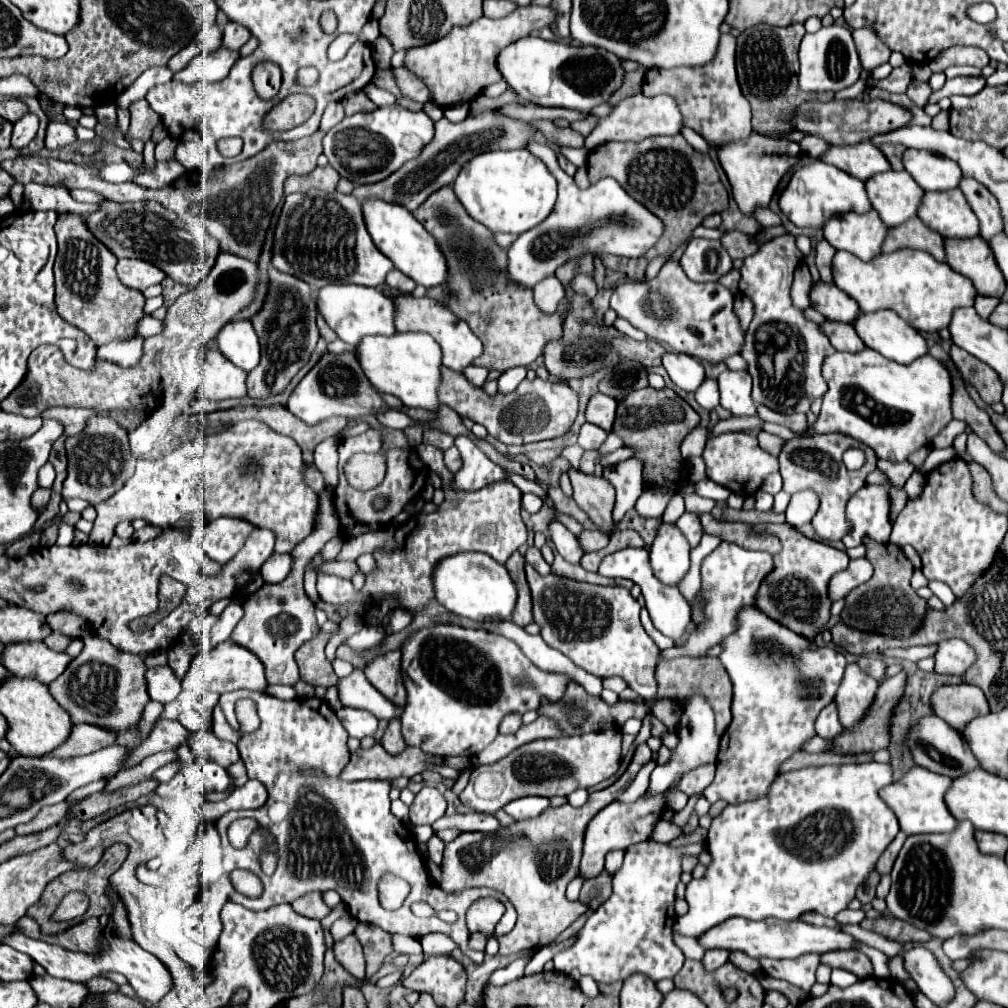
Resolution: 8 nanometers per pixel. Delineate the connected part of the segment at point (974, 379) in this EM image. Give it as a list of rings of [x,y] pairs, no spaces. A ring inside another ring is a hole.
[[[956,344],[950,346],[950,358],[960,370],[966,384],[974,386],[986,404],[1000,402],[1004,386],[1000,382],[1000,376],[994,372],[994,368],[980,362],[976,356],[970,356],[966,350],[958,348]]]

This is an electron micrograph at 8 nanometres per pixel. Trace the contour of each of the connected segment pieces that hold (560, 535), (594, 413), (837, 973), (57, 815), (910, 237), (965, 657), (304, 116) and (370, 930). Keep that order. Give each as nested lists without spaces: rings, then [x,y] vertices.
[[[552,522],[552,524],[550,524],[550,538],[552,538],[556,550],[560,552],[560,556],[562,556],[564,560],[568,560],[568,562],[572,562],[572,564],[580,562],[580,558],[582,558],[584,552],[582,552],[582,548],[580,548],[576,536],[574,536],[564,524]]]
[[[594,394],[588,400],[586,406],[586,420],[590,424],[596,424],[604,428],[606,432],[612,430],[614,424],[614,412],[616,412],[616,400],[606,396],[606,394]]]
[[[832,970],[832,982],[834,982],[836,986],[840,986],[840,988],[846,988],[846,986],[854,984],[856,980],[858,980],[858,978],[856,978],[854,974],[846,972],[846,970]]]
[[[60,802],[60,804],[54,804],[50,808],[42,808],[42,812],[36,814],[34,820],[30,820],[28,824],[20,824],[16,828],[16,834],[32,834],[32,832],[42,832],[54,824],[58,824],[70,810],[72,806],[66,804],[66,802]]]
[[[910,218],[900,226],[888,228],[882,244],[882,252],[894,252],[898,248],[914,248],[932,254],[936,260],[944,262],[944,238],[922,224],[918,218]]]
[[[944,640],[938,644],[936,672],[950,676],[964,676],[964,672],[976,662],[974,648],[964,640]]]
[[[292,94],[268,112],[264,126],[268,130],[290,130],[306,122],[312,112],[314,112],[314,100],[310,96]]]
[[[360,922],[356,926],[354,934],[364,944],[364,954],[366,954],[366,962],[368,962],[366,964],[366,978],[370,978],[372,974],[376,974],[382,968],[384,960],[392,954],[390,934],[378,926],[364,924],[364,922]]]

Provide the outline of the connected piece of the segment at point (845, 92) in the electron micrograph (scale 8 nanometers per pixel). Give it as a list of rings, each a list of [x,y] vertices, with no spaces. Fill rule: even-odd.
[[[863,70],[858,81],[852,86],[837,92],[835,98],[838,100],[861,98],[863,95],[862,92],[866,88],[866,78],[868,75],[869,73]]]

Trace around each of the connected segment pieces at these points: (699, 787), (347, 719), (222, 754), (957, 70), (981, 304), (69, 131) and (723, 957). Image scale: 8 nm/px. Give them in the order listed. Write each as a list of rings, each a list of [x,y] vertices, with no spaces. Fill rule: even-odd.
[[[704,764],[702,768],[696,768],[685,774],[678,784],[679,790],[686,792],[688,796],[692,794],[702,794],[704,788],[714,780],[714,764]]]
[[[340,708],[336,714],[338,714],[342,726],[348,730],[348,734],[354,736],[354,738],[372,736],[376,732],[376,728],[378,728],[378,720],[366,710]]]
[[[206,730],[190,732],[190,736],[182,744],[188,746],[198,758],[212,760],[212,762],[220,764],[222,768],[228,768],[240,760],[236,744],[216,738],[214,732],[206,732]]]
[[[952,66],[944,74],[948,78],[954,78],[954,76],[980,76],[982,78],[982,70],[974,68],[974,66]]]
[[[978,294],[978,296],[974,298],[974,308],[976,308],[976,312],[978,312],[982,318],[988,318],[990,312],[998,306],[998,302],[1000,302],[1000,298],[992,298],[992,296],[982,296],[982,294]]]
[[[53,121],[46,129],[45,147],[49,150],[62,148],[76,142],[74,128],[65,122]]]
[[[706,950],[706,954],[704,954],[704,958],[702,958],[702,964],[704,964],[704,968],[708,970],[708,972],[714,972],[716,968],[720,968],[722,964],[726,964],[726,960],[728,960],[728,952],[722,952],[722,950]]]

